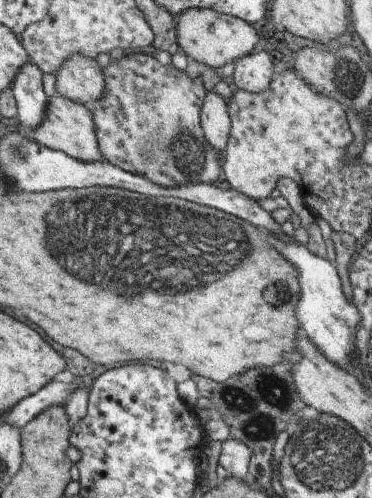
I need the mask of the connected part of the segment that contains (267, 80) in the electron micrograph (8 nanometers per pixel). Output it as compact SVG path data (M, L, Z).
M257 50L235 62L234 79L240 88L253 93L261 93L274 82L274 58L270 52Z

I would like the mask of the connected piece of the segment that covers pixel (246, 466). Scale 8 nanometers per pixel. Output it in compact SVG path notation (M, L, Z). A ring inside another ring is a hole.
M230 437L223 443L220 462L228 471L228 476L234 475L251 482L252 448L248 443Z

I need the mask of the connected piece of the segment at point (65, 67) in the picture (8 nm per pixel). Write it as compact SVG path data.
M74 53L54 74L58 93L92 107L106 98L105 68L95 58Z

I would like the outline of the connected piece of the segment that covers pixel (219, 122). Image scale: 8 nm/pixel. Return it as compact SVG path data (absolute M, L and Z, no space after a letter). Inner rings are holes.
M210 91L203 108L203 127L209 141L226 154L233 131L230 100L219 92Z

